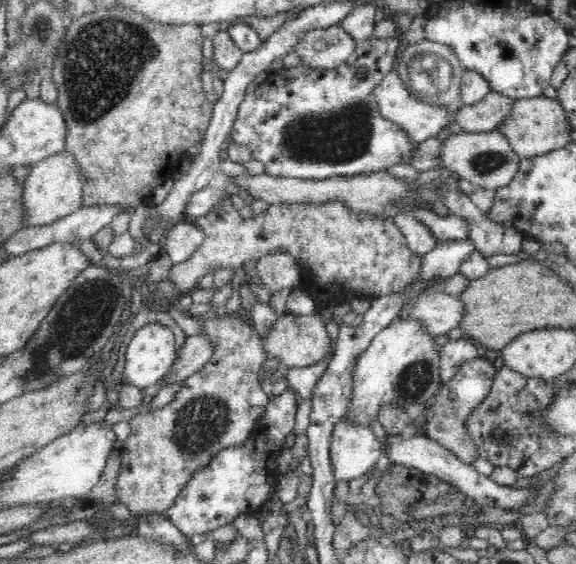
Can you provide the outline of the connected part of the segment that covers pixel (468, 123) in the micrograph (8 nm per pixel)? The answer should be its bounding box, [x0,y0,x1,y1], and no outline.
[454,91,512,132]

